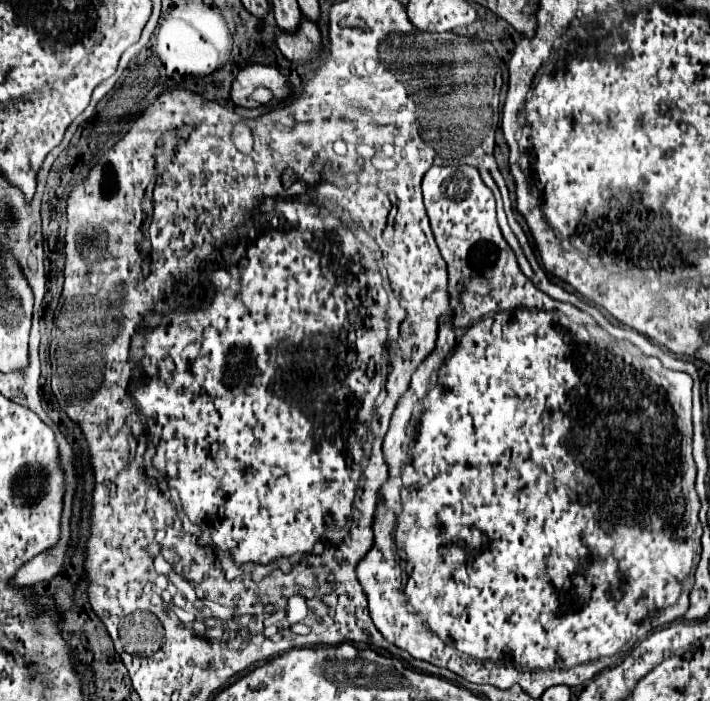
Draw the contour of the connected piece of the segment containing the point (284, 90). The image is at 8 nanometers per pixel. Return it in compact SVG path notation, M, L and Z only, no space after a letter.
M249 64L241 68L239 74L233 78L231 100L243 108L257 108L259 102L253 100L253 90L259 86L271 90L275 100L281 100L289 94L287 80L275 68L261 66L261 64Z

